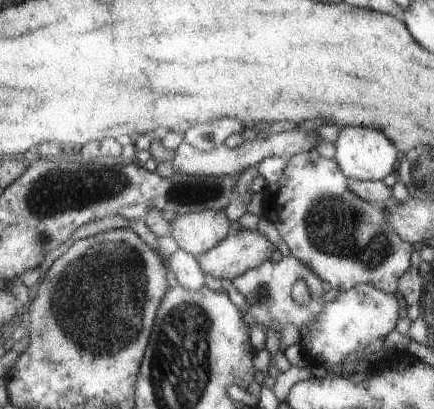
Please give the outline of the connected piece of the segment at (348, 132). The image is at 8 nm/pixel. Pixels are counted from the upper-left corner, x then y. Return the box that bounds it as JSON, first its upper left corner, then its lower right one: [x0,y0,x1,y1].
[333,126,396,181]

